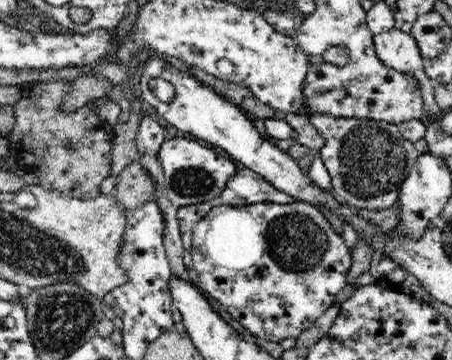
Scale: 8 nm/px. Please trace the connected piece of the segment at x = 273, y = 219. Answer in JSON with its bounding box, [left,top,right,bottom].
[190,201,352,344]

